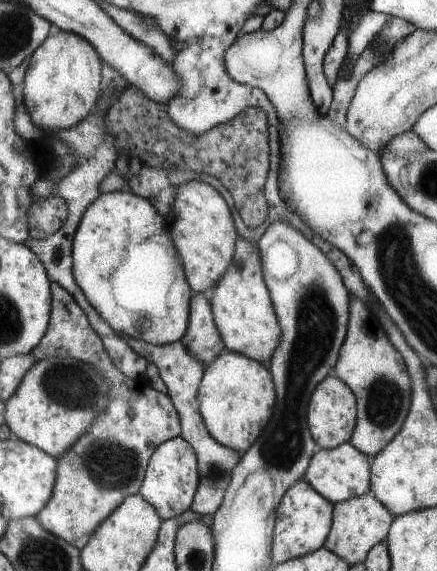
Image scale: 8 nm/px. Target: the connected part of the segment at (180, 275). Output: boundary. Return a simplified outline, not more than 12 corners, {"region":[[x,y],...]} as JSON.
{"region":[[101,194],[77,286],[118,334],[184,337],[192,291],[164,217]]}

